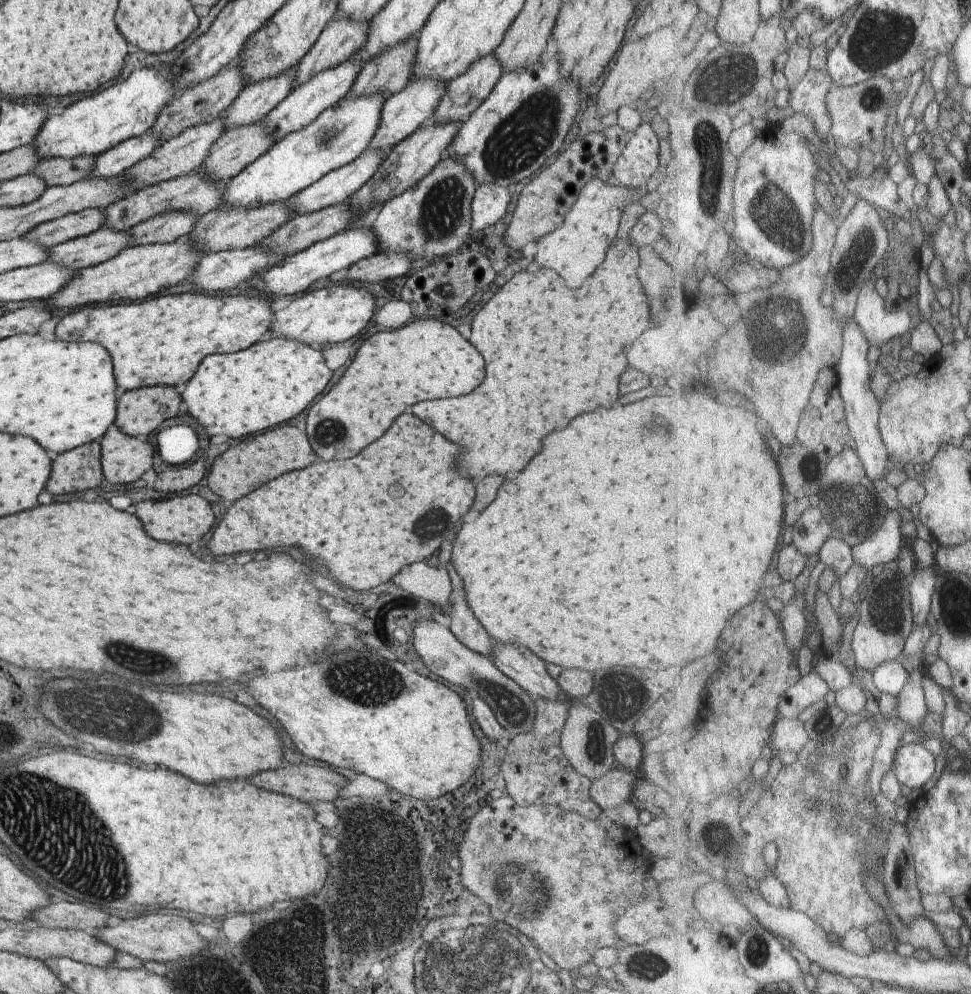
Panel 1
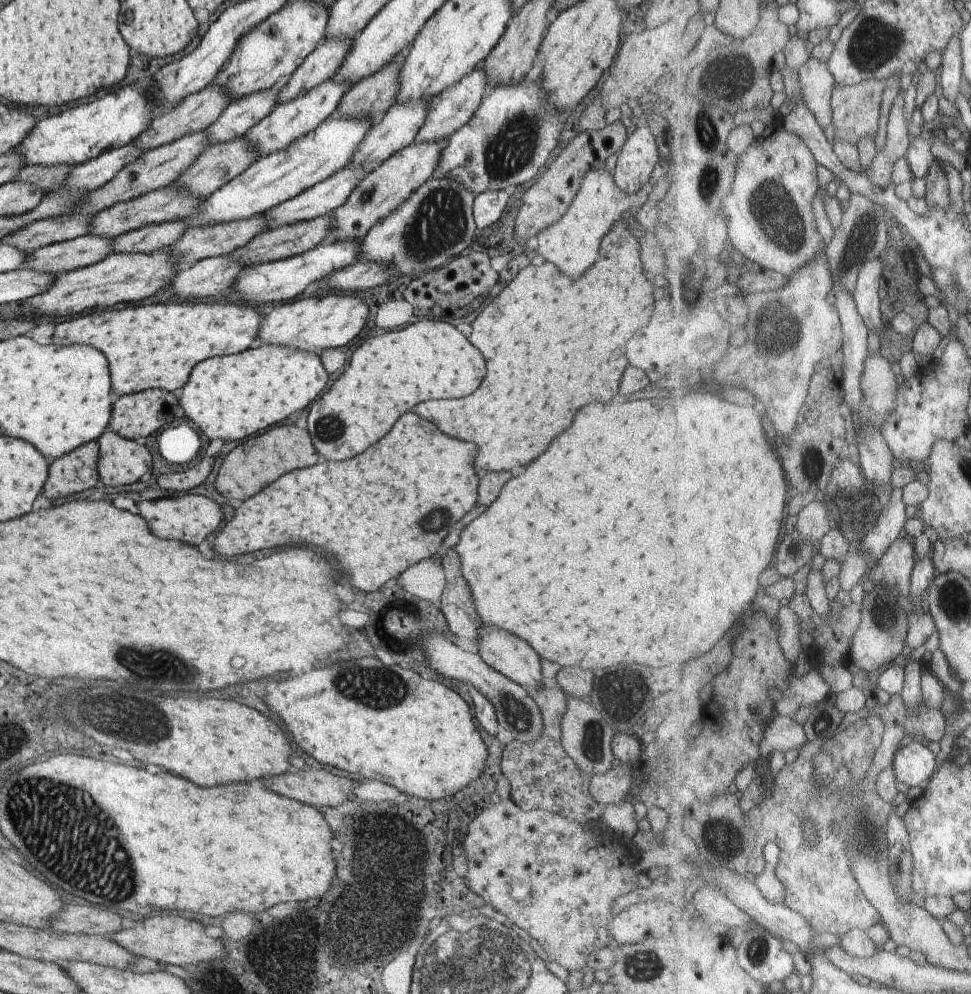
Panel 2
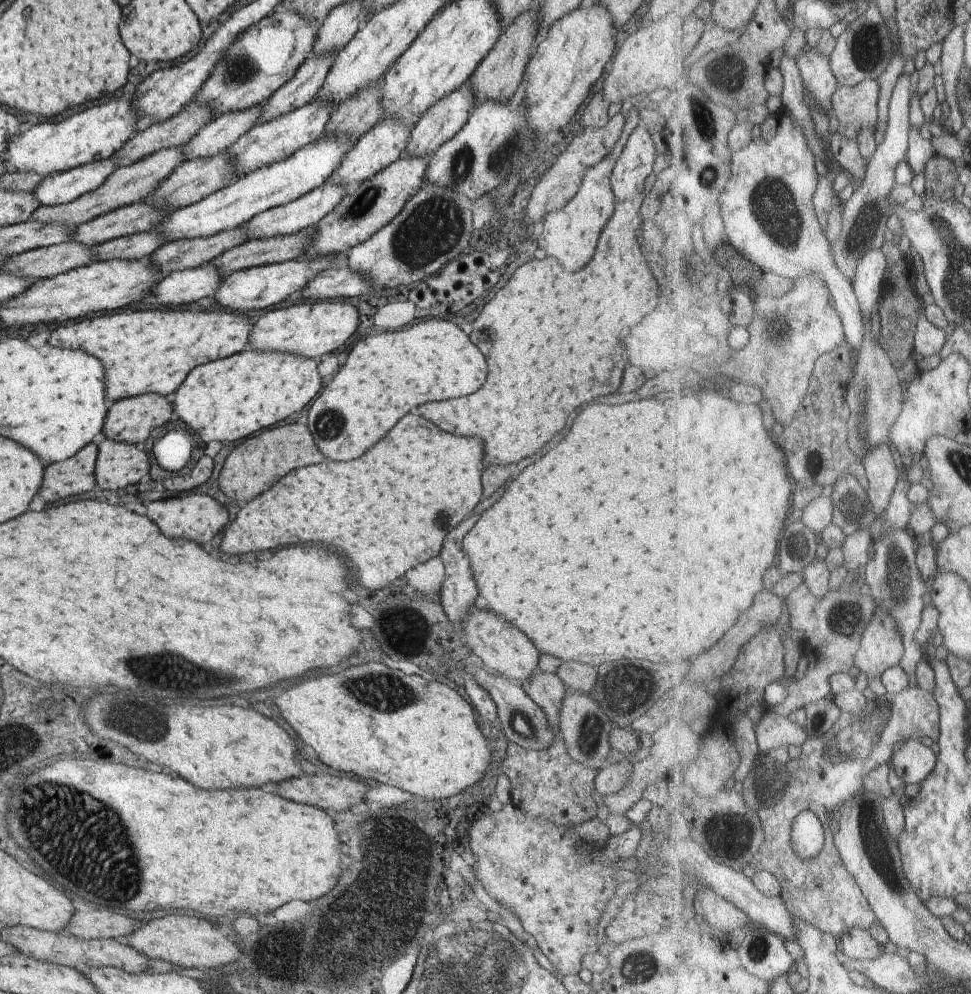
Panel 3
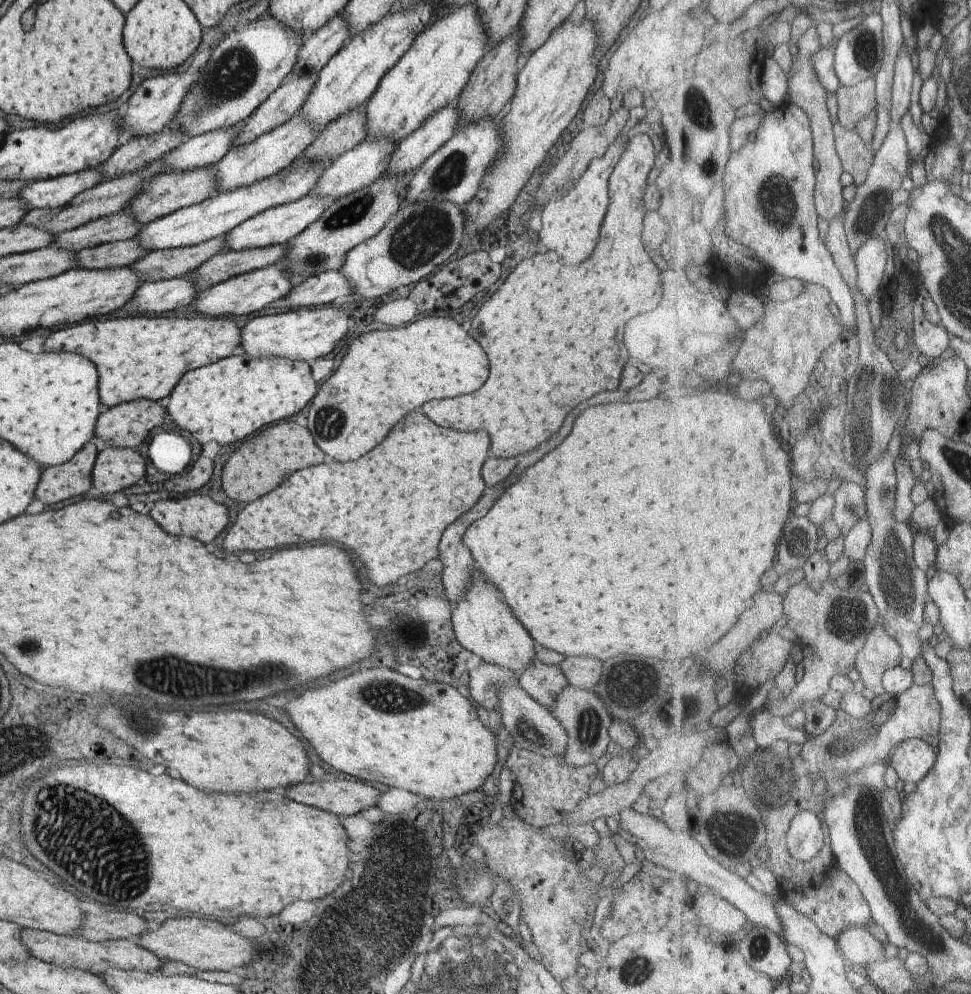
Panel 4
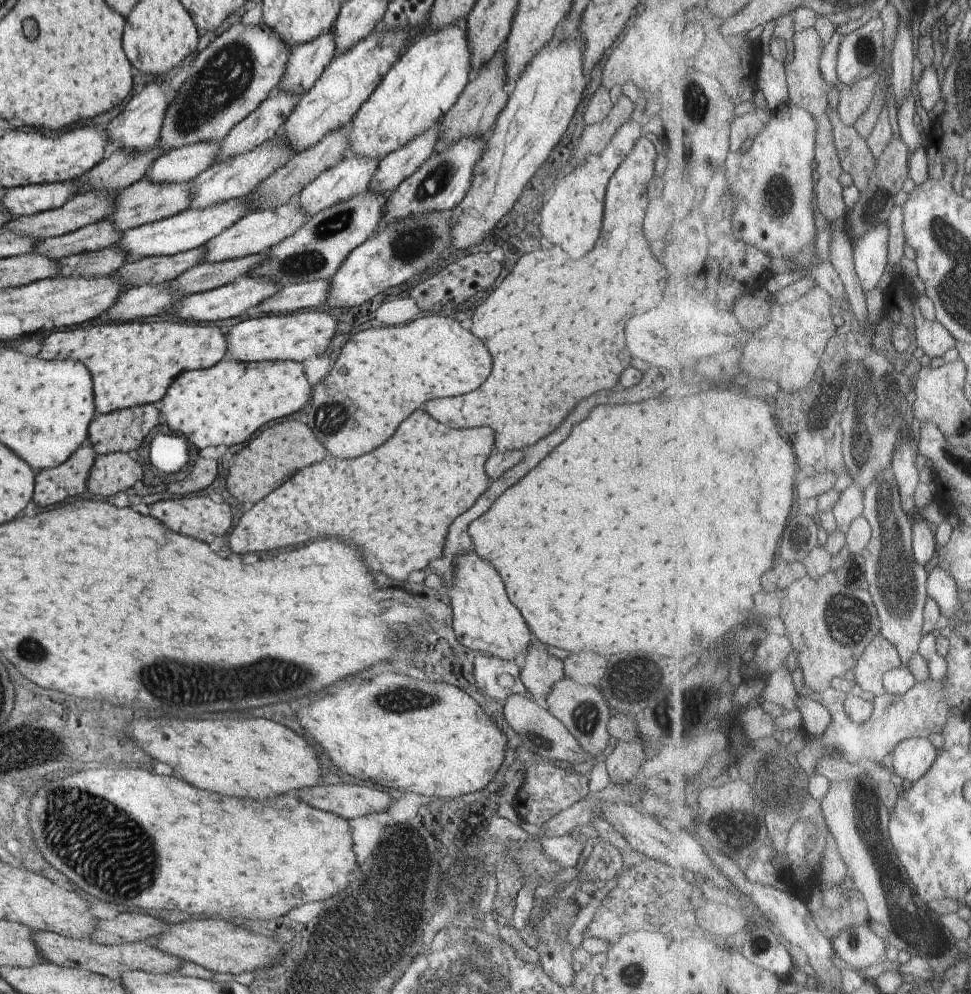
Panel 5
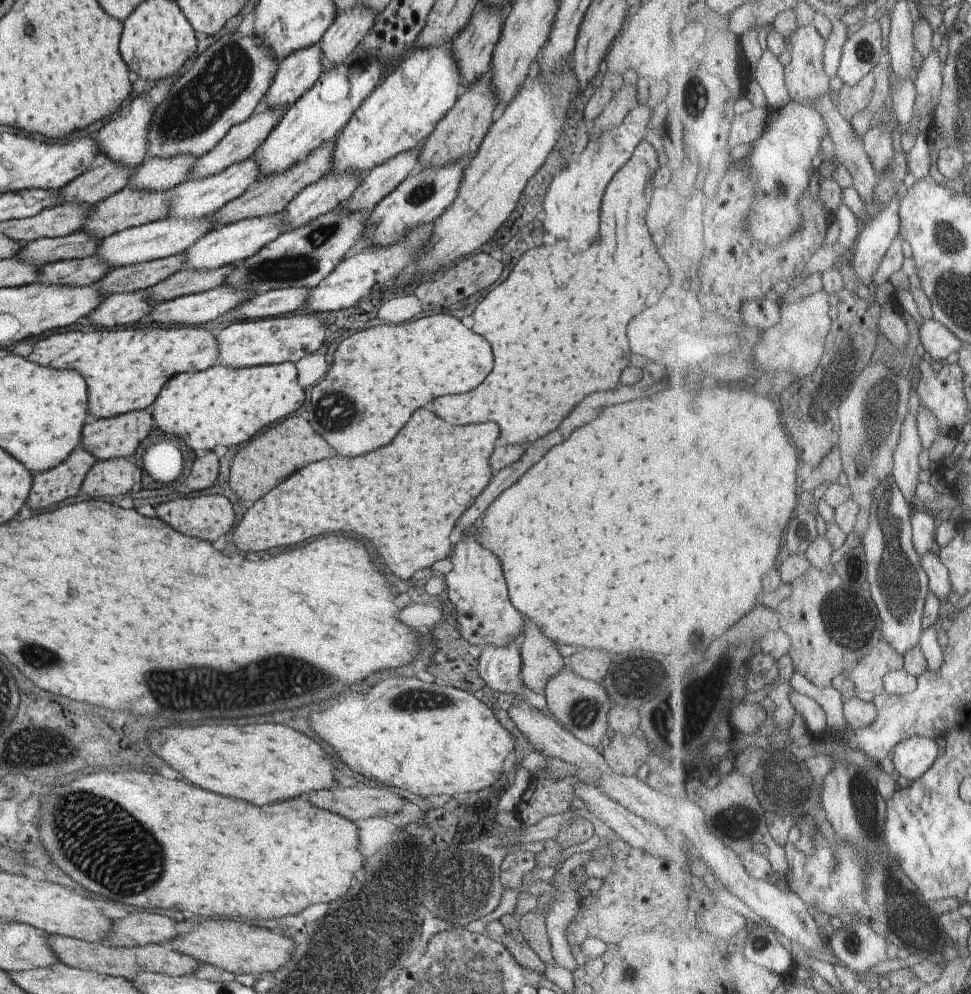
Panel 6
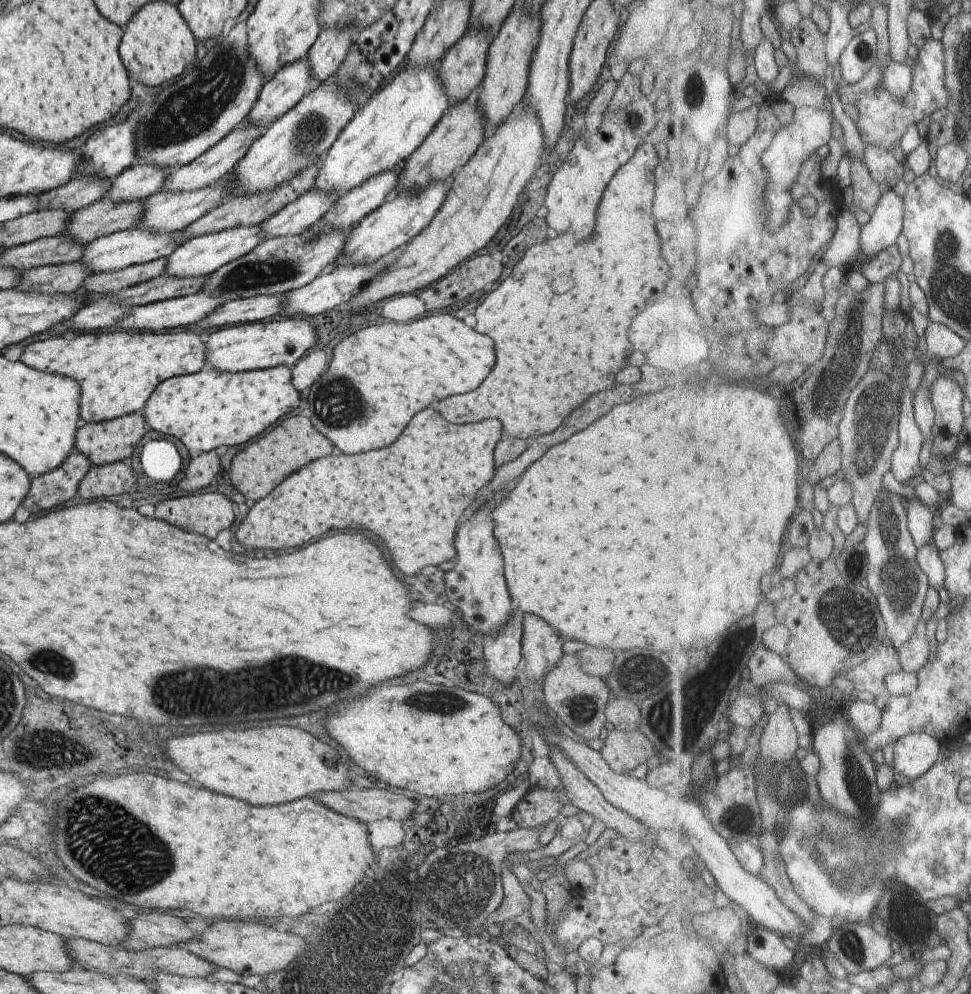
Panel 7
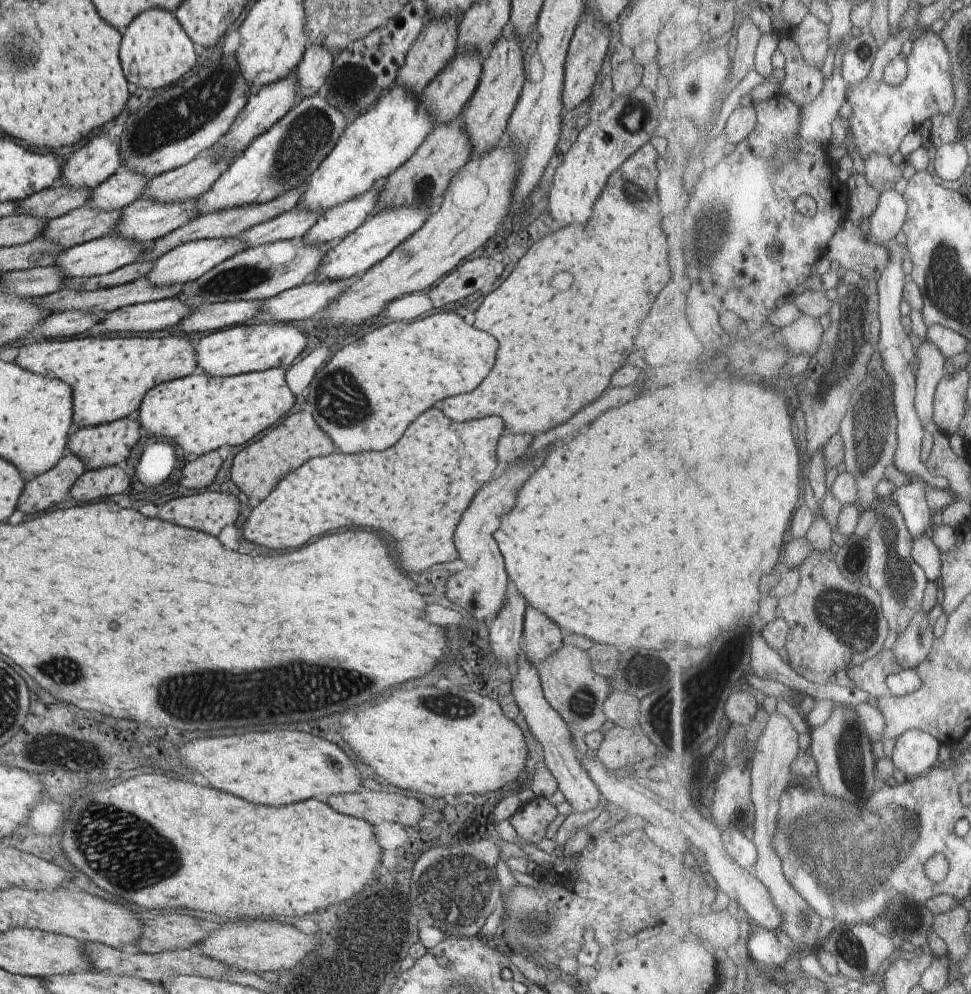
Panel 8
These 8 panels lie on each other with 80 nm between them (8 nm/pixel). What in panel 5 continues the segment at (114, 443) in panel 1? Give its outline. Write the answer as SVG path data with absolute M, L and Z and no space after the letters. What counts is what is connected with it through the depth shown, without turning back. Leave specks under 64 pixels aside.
M95 454L85 481L85 488L93 496L107 498L121 490L129 492L133 484L141 478L141 474L141 465L133 454Z

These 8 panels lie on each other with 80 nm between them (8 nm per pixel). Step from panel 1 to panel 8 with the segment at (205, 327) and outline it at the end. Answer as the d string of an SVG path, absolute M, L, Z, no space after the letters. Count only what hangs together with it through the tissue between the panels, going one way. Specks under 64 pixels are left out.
M172 332L171 336L163 338L99 338L98 335L85 336L84 338L67 338L59 340L43 340L21 346L13 364L21 366L23 370L57 378L65 382L73 392L73 429L76 426L99 426L121 418L132 416L136 413L143 396L158 386L161 382L176 380L196 372L195 352L189 339L180 333Z

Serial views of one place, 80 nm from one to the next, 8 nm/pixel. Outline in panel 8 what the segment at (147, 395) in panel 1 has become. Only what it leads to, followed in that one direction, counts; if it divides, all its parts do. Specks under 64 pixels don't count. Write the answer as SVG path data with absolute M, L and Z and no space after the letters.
M128 416L99 426L80 427L73 429L66 442L67 452L74 454L82 464L85 471L110 467L111 465L123 465L123 461L129 456L131 448L135 446L137 439L143 435L139 422L134 416Z

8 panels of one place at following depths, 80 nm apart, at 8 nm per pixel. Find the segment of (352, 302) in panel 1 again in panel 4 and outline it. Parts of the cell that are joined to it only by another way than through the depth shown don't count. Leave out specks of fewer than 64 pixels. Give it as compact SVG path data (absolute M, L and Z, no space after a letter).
M336 303L290 309L288 312L281 314L257 316L241 325L239 329L238 353L245 353L247 358L267 358L268 356L273 356L308 362L319 357L324 357L325 354L329 354L333 346L341 340L341 336L345 334L345 330L347 330L347 316L345 316L345 312L339 310L339 306L337 306Z

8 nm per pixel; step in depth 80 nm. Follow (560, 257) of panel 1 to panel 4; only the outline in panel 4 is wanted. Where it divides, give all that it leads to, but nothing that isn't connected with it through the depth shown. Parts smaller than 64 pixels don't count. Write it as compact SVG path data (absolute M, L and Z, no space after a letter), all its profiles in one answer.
M617 136L600 157L589 162L581 176L566 191L558 197L551 197L543 204L540 213L542 225L538 231L539 240L543 242L545 248L559 252L565 258L565 262L583 260L595 246L597 232L608 203L608 178L626 144L627 142Z

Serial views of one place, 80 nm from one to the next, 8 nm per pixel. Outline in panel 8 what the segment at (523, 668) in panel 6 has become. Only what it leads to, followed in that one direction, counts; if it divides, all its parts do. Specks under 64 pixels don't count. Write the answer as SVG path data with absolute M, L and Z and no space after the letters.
M526 606L522 618L521 650L527 662L536 669L562 645L564 632L539 610Z

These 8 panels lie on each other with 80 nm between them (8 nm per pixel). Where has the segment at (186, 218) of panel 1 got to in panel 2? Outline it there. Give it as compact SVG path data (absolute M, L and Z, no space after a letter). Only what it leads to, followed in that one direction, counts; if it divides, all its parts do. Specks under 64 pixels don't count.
M182 220L133 229L110 240L109 253L145 253L165 250L187 227Z

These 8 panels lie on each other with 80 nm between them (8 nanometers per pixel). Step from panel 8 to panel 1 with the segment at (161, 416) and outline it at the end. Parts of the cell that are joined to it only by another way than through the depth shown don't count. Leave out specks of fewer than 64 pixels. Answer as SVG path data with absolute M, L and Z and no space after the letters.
M274 338L257 342L236 353L205 356L179 396L182 411L187 412L210 437L223 434L229 438L243 438L259 430L267 430L269 426L283 425L283 422L297 416L317 394L323 392L331 374L321 350L301 342Z

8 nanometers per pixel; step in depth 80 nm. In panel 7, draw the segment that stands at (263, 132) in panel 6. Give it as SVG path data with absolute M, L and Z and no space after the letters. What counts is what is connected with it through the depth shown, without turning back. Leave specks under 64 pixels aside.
M238 125L229 132L224 138L221 138L214 146L205 150L201 156L195 158L188 164L181 167L171 168L169 174L165 176L165 182L161 186L162 192L181 192L181 190L197 190L205 188L213 182L217 182L225 174L228 174L234 168L235 164L247 154L249 146L263 134L265 126L246 126Z

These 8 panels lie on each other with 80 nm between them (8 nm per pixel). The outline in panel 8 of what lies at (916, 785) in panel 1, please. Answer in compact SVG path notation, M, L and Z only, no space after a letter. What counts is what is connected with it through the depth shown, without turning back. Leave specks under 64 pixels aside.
M911 729L895 743L892 758L897 768L907 777L915 778L927 774L938 766L942 743L929 732Z

